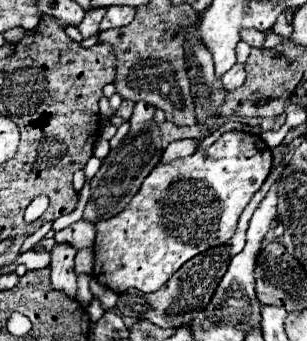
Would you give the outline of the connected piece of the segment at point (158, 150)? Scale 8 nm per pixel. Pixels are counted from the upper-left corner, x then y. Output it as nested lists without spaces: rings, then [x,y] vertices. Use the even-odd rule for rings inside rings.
[[[138,102],[134,106],[128,134],[124,136],[120,146],[114,148],[104,158],[102,168],[98,170],[98,174],[90,182],[92,194],[90,194],[90,200],[84,210],[84,220],[98,222],[98,214],[110,214],[110,218],[120,214],[130,204],[132,196],[136,196],[136,192],[140,190],[144,178],[160,164],[164,146],[162,146],[160,128],[154,120],[154,112],[156,112],[156,108],[152,108],[152,104],[146,104],[146,102]]]

